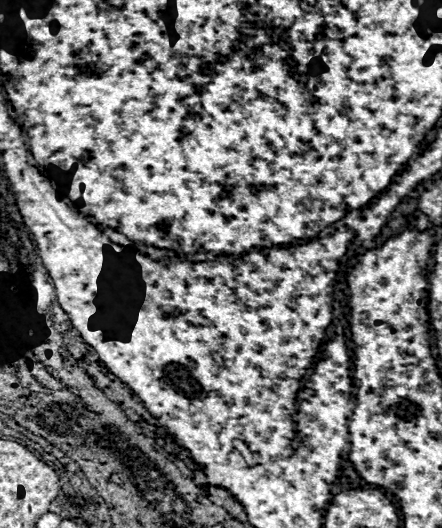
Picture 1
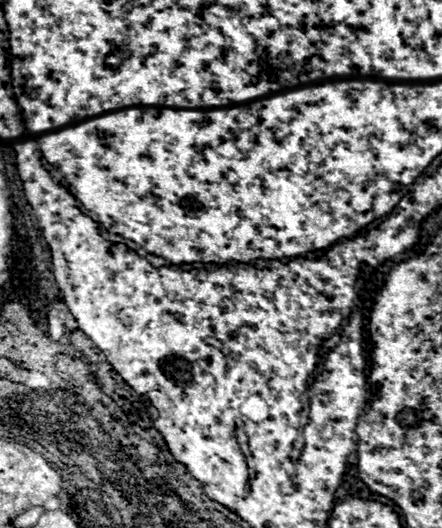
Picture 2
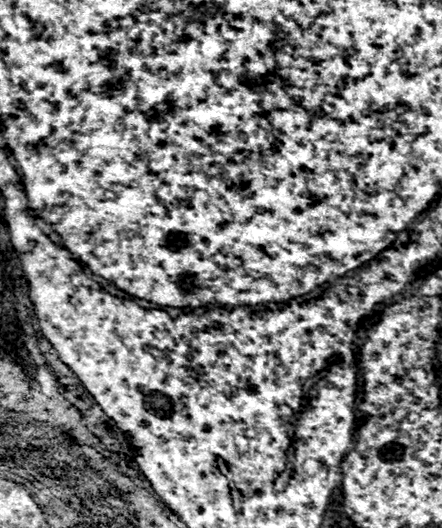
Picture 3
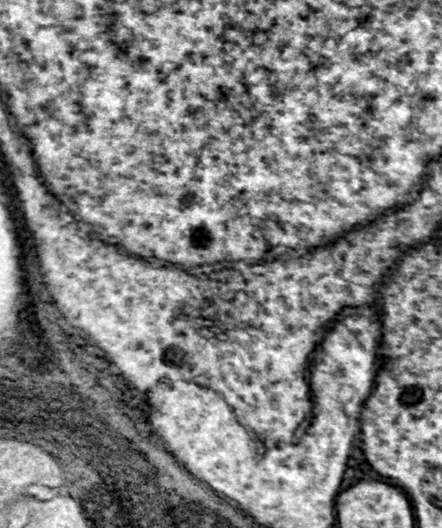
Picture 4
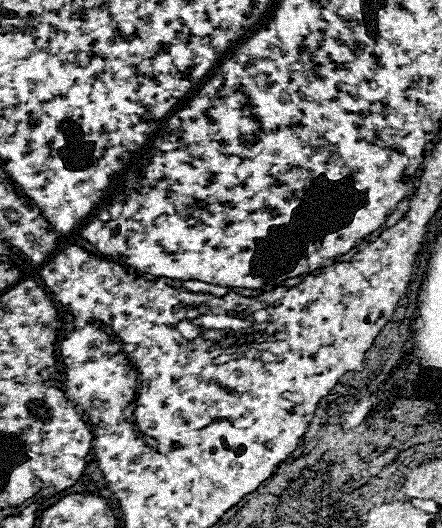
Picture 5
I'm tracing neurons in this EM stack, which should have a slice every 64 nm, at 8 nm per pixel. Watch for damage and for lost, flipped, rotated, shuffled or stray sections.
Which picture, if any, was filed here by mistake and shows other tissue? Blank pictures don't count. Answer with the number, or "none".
none

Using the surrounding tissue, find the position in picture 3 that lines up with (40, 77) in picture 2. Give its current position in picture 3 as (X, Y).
(25, 95)

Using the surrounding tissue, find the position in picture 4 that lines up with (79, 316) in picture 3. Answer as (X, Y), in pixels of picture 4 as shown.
(95, 278)

